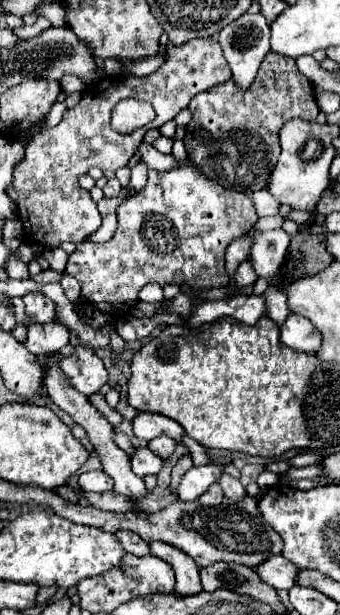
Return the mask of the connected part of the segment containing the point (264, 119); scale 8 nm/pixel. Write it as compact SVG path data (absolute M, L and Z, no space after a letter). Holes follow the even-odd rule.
M268 52L250 90L242 92L234 80L228 80L194 96L188 108L192 112L192 120L186 126L184 136L188 160L222 188L242 192L254 192L268 186L268 176L276 164L276 158L280 156L278 130L292 118L314 122L320 112L314 100L312 82L296 68L296 60L276 56L276 52ZM240 142L244 142L250 150L240 154ZM248 152L260 156L266 166L252 170L248 176L244 176L244 180L238 180L236 168L244 158L248 158Z

